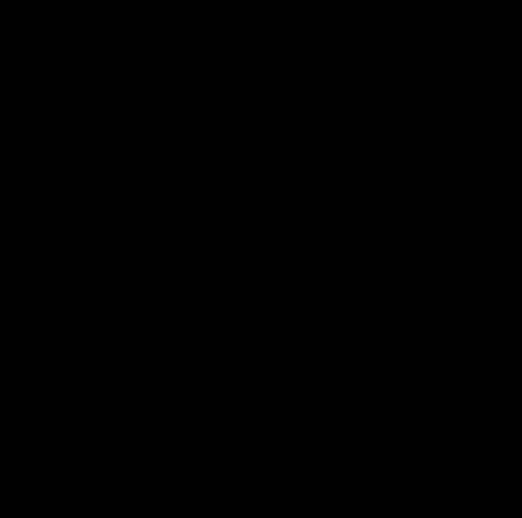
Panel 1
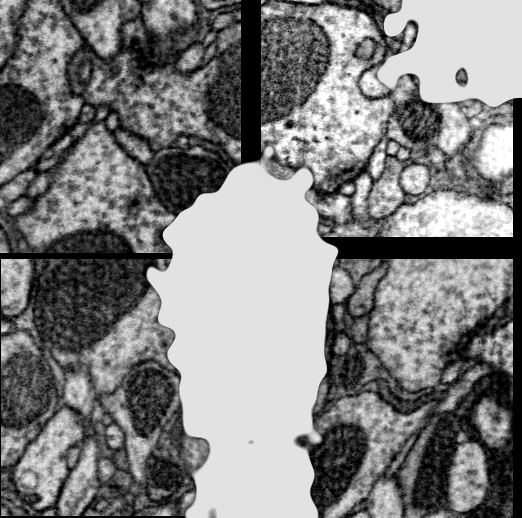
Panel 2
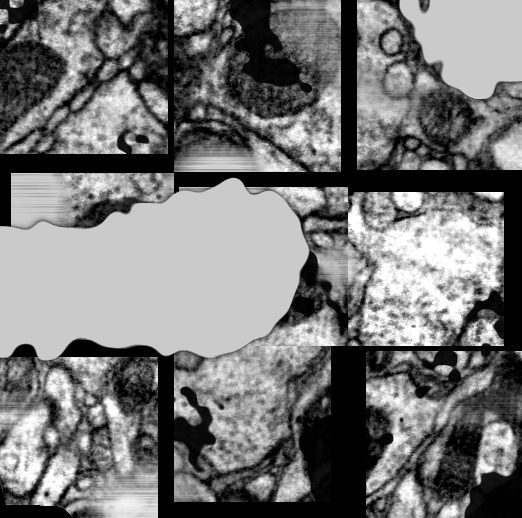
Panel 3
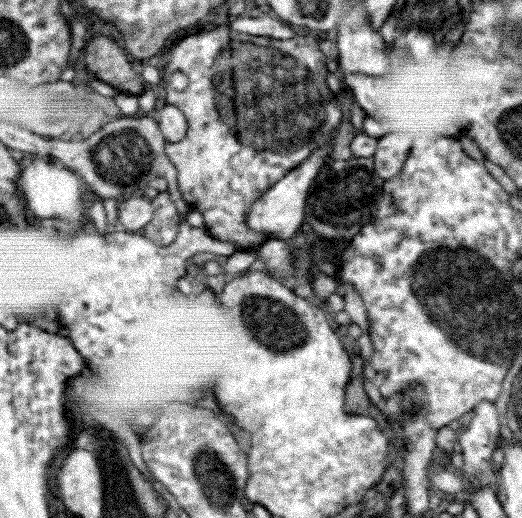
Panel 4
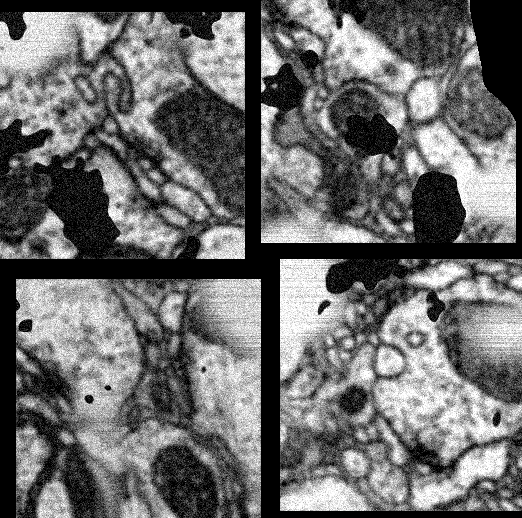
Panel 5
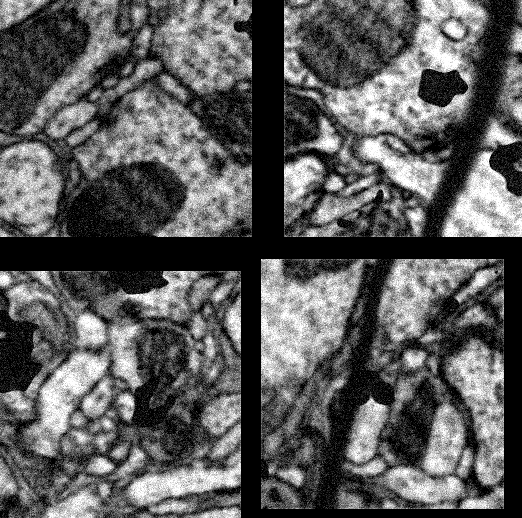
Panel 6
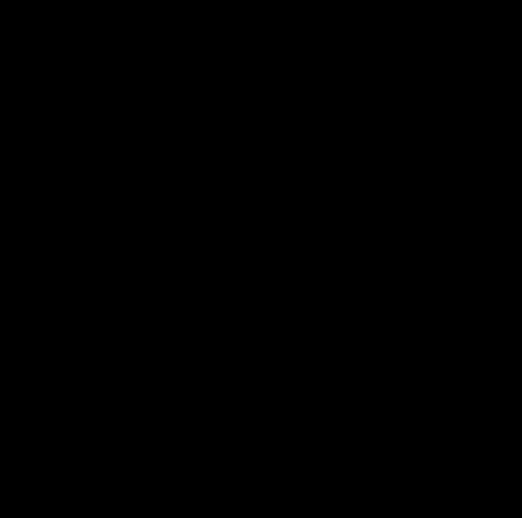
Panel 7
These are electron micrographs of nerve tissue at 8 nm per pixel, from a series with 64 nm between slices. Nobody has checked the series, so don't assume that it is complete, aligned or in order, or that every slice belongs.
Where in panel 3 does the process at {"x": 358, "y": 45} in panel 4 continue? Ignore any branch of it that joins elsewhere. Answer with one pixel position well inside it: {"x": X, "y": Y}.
{"x": 191, "y": 10}

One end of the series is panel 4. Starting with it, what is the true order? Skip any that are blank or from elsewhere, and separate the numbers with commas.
4, 3, 2, 5, 6

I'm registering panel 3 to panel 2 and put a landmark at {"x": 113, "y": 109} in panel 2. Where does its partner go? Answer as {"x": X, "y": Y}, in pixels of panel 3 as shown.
{"x": 132, "y": 65}

